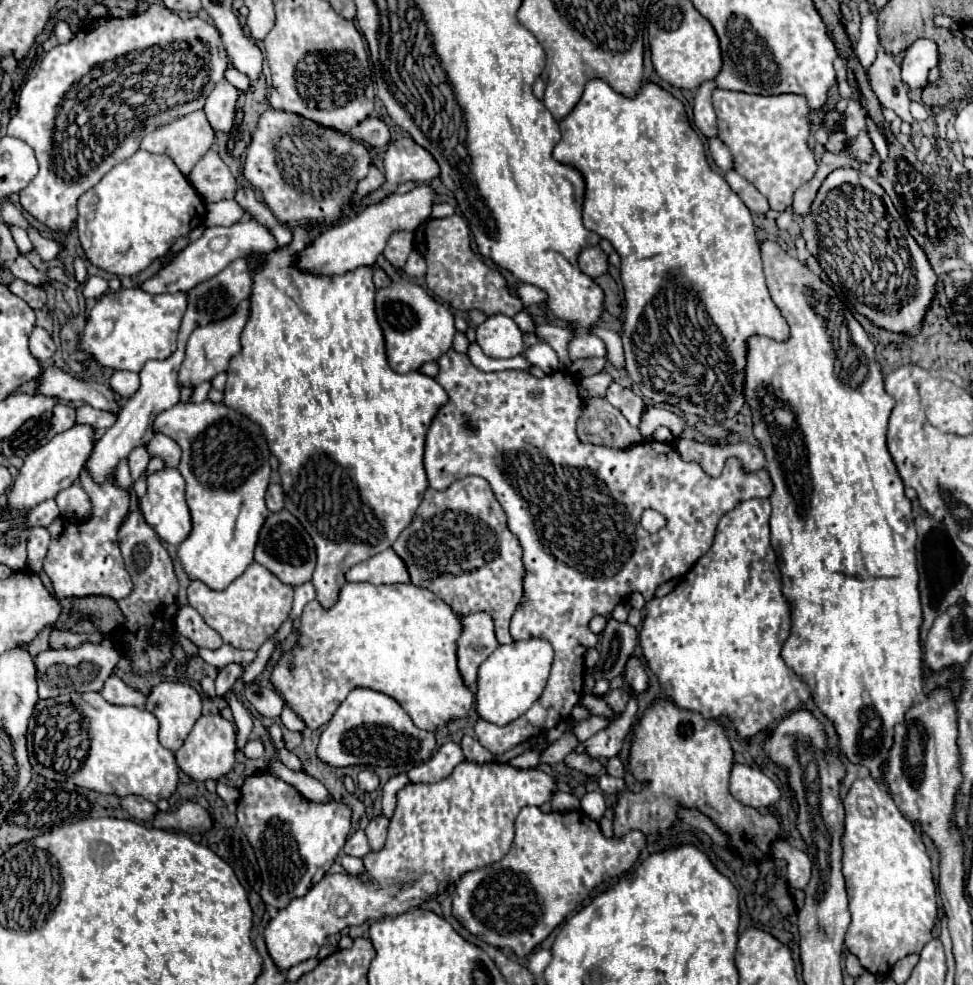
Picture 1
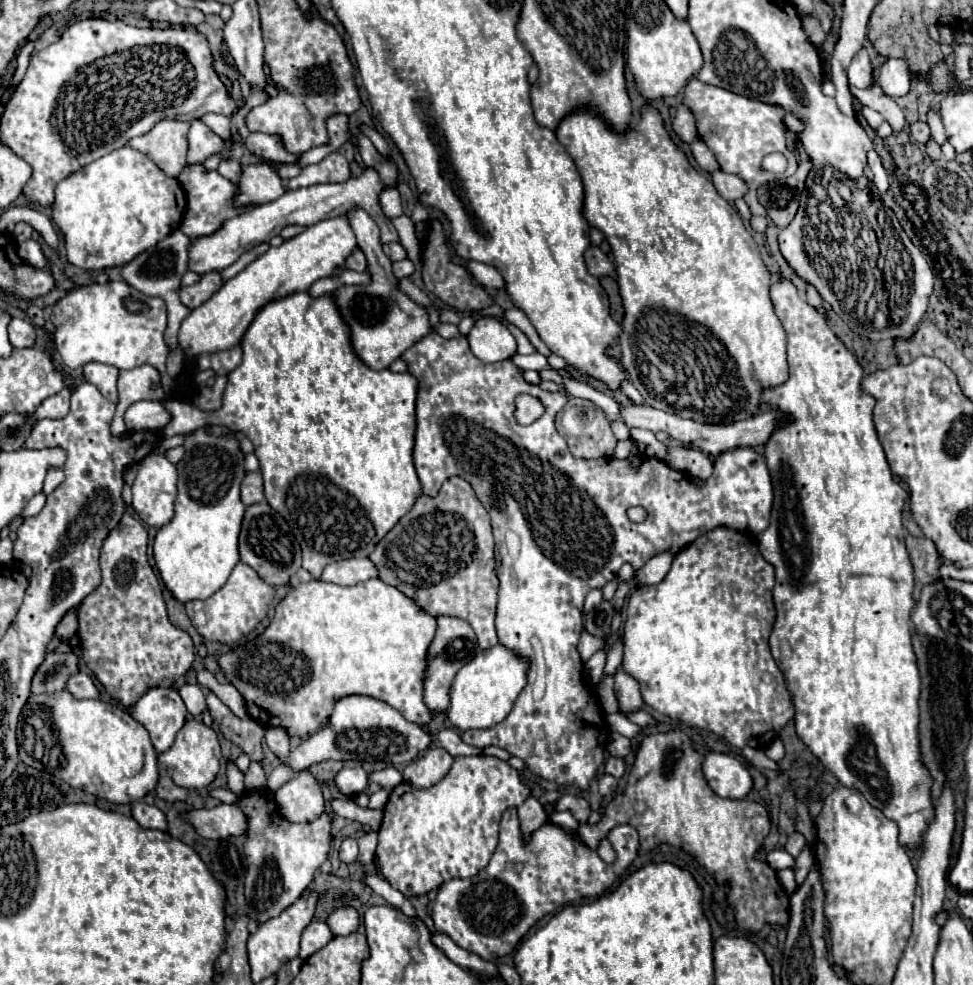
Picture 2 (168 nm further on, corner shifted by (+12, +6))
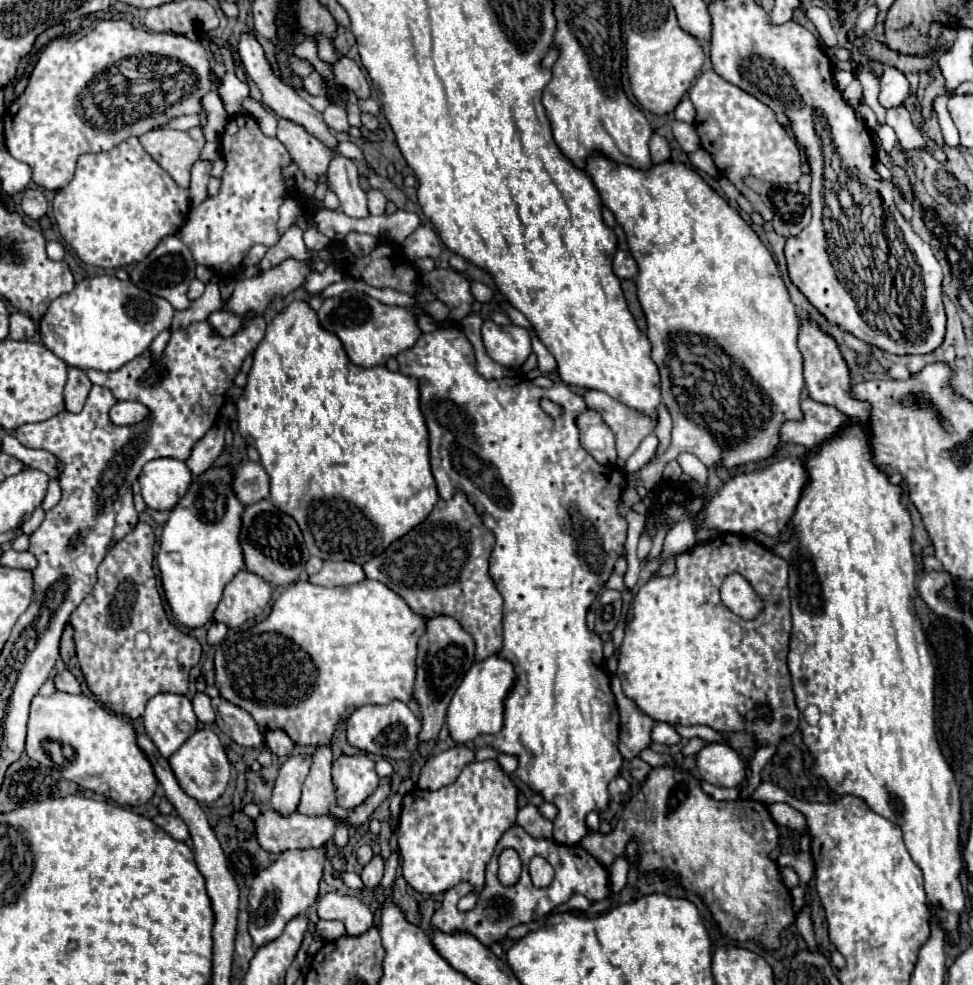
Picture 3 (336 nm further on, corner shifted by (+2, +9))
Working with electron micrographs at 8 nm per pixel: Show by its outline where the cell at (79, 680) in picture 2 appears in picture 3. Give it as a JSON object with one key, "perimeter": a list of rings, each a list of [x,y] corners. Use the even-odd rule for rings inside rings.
{"perimeter":[[[67,668],[55,672],[53,680],[55,680],[55,688],[61,690],[61,692],[69,692],[69,694],[79,694],[81,692],[81,684],[77,682],[77,678]]]}

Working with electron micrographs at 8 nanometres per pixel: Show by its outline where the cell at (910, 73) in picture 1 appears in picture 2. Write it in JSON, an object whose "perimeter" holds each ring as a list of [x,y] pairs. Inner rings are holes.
{"perimeter":[[[887,59],[883,67],[879,69],[875,81],[881,85],[885,95],[889,97],[901,97],[909,93],[911,83],[911,71],[905,59]]]}

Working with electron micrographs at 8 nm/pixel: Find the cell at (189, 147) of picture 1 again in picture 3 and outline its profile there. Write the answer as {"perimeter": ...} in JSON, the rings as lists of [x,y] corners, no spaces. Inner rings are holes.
{"perimeter":[[[201,128],[181,130],[151,130],[141,136],[141,146],[145,152],[181,186],[189,188],[191,168],[199,158],[205,144]]]}

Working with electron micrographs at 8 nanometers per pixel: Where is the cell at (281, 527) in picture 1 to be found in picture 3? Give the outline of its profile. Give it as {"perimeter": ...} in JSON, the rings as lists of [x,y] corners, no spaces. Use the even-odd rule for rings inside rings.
{"perimeter":[[[269,500],[245,506],[241,516],[239,544],[243,550],[245,568],[267,580],[271,586],[287,586],[297,582],[305,570],[305,562],[309,560],[309,552],[297,522],[289,514],[277,510]]]}

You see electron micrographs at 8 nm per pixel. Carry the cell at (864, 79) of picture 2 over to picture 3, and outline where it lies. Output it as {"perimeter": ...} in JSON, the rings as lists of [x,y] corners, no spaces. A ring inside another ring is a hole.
{"perimeter":[[[863,68],[857,78],[859,78],[861,86],[863,86],[863,104],[867,104],[875,112],[879,124],[885,124],[885,108],[877,100],[877,94],[879,94],[879,78],[873,76],[869,68]]]}

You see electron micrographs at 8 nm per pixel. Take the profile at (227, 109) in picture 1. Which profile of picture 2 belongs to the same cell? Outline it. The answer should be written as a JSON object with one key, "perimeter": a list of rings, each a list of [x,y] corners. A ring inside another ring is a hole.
{"perimeter":[[[201,119],[191,121],[189,153],[187,153],[189,163],[203,163],[209,155],[221,151],[223,147],[225,147],[225,141],[219,135],[215,135]]]}

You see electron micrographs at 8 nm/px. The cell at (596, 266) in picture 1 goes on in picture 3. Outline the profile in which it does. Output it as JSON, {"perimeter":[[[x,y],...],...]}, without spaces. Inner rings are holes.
{"perimeter":[[[617,250],[617,252],[615,252],[613,272],[615,272],[615,276],[621,278],[621,280],[627,280],[627,278],[637,276],[639,268],[637,268],[637,264],[635,264],[631,252],[625,252],[625,250]]]}

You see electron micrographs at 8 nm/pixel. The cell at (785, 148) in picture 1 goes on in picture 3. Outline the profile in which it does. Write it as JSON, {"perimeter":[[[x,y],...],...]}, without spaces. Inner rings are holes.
{"perimeter":[[[715,70],[703,72],[693,84],[689,98],[697,108],[695,130],[701,140],[701,148],[709,152],[719,174],[725,176],[763,216],[763,220],[771,220],[773,212],[759,200],[759,194],[743,184],[745,176],[761,178],[771,184],[791,184],[801,178],[801,152],[797,148],[795,138],[787,134],[787,130],[775,120],[775,112],[759,102],[755,96],[745,90],[733,86],[723,80]]]}

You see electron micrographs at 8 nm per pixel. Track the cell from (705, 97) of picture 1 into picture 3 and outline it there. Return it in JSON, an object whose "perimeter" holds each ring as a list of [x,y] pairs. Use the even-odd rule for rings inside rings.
{"perimeter":[[[673,122],[671,128],[673,128],[673,136],[677,138],[683,152],[691,154],[691,152],[699,150],[699,136],[697,136],[697,132],[695,132],[695,128],[691,124]]]}

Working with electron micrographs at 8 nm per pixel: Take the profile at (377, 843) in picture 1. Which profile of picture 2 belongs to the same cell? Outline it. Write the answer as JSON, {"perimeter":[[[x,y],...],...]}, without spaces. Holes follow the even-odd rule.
{"perimeter":[[[369,831],[363,837],[359,837],[359,863],[365,867],[367,863],[373,861],[375,857],[375,847],[377,847],[377,831]]]}

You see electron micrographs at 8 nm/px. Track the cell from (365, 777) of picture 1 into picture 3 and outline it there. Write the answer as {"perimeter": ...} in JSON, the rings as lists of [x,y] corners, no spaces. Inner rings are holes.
{"perimeter":[[[367,754],[339,756],[333,762],[333,784],[337,806],[347,810],[359,806],[379,784],[375,762]]]}

